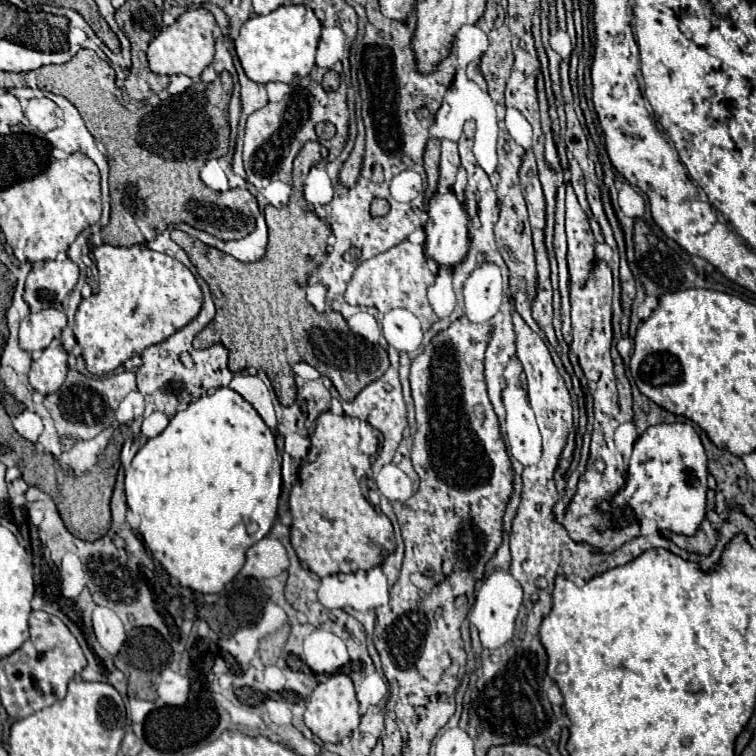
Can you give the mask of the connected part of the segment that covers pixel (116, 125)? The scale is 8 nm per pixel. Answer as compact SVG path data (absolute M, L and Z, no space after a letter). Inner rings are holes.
M79 50L73 60L61 66L51 64L41 66L39 72L37 69L20 74L25 74L27 86L9 88L9 91L20 101L24 114L31 98L43 98L47 90L61 94L73 104L73 108L61 108L63 124L67 124L67 112L77 114L85 120L85 124L83 120L79 120L83 136L93 136L95 140L105 144L111 168L109 184L119 186L115 190L121 192L125 208L133 214L131 216L123 208L123 204L113 204L109 219L109 192L103 180L103 216L99 224L105 226L109 222L105 228L101 228L105 244L145 244L151 242L169 224L181 222L197 230L205 230L221 240L239 240L255 228L255 219L260 210L256 198L248 190L232 188L226 192L215 192L207 188L199 178L199 170L207 160L221 158L229 150L227 106L219 80L197 82L185 92L171 96L163 104L149 104L139 108L137 112L131 112L117 100L115 70L93 50ZM135 186L147 186L147 192L139 192L139 188Z

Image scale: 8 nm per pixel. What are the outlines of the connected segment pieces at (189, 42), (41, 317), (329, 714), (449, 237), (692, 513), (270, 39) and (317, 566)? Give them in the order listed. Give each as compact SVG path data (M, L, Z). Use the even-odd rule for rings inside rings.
M205 8L187 10L183 16L175 20L175 24L171 24L167 30L163 30L157 38L151 40L147 48L151 72L167 74L167 76L185 74L189 78L199 78L201 72L211 64L213 54L215 54L213 28L215 28L215 18L209 10Z
M47 308L37 314L29 314L19 326L19 344L32 355L32 364L41 358L47 346L61 344L63 328L67 326L67 316L63 310Z
M333 674L325 682L321 682L313 694L309 696L309 704L305 710L305 726L321 740L321 742L341 742L359 726L359 702L355 698L353 682L345 674Z
M453 190L447 192L435 192L429 200L429 212L427 212L427 224L425 224L425 232L427 232L427 242L425 242L425 254L435 260L439 266L447 266L451 268L453 264L461 262L467 254L467 212L463 208L463 204L457 200Z
M687 422L655 424L635 442L623 488L619 488L611 501L600 503L598 508L607 513L617 527L629 525L630 518L655 518L659 530L693 536L705 520L707 476L707 454L693 426Z
M283 6L267 16L253 14L243 26L239 38L235 38L235 50L245 74L259 82L285 82L289 84L295 76L307 76L315 66L317 42L321 34L321 22L307 6Z
M323 412L317 418L315 432L311 434L311 448L299 470L299 482L293 486L289 496L289 508L293 517L290 526L291 546L295 548L301 562L309 566L319 578L339 574L371 570L383 564L385 556L397 548L391 520L363 496L367 477L363 475L371 467L371 456L379 449L379 432L369 423L349 416L335 416Z

